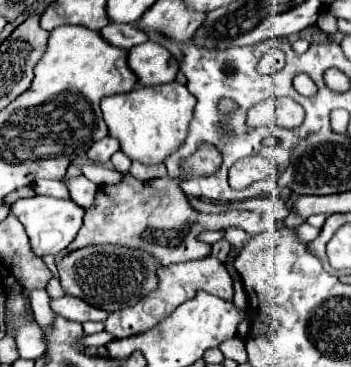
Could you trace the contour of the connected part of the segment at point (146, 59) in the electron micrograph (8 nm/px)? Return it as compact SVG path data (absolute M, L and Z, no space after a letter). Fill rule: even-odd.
M156 41L136 45L128 53L128 65L142 85L164 85L178 73L176 57Z

